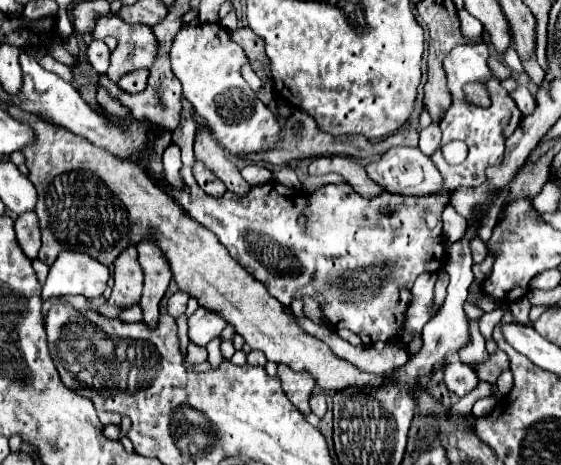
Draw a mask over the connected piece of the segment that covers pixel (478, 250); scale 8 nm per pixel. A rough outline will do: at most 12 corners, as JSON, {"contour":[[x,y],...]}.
{"contour":[[480,237],[470,241],[474,263],[488,255],[488,249]]}

